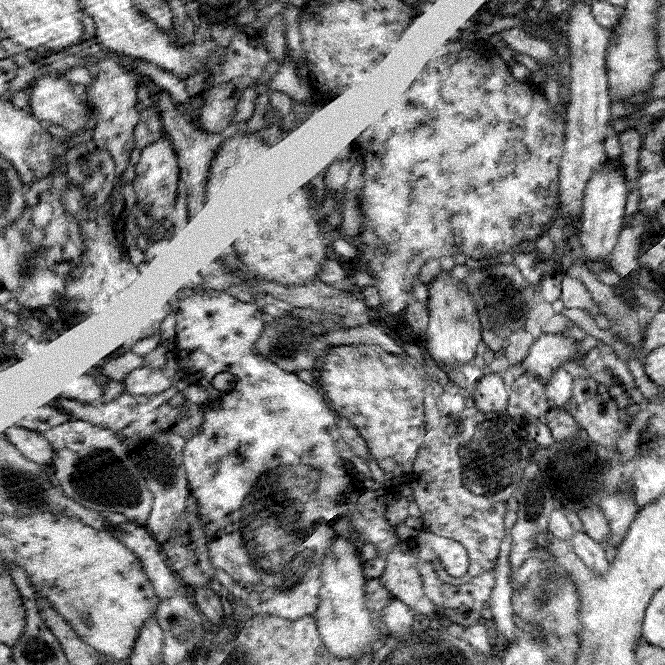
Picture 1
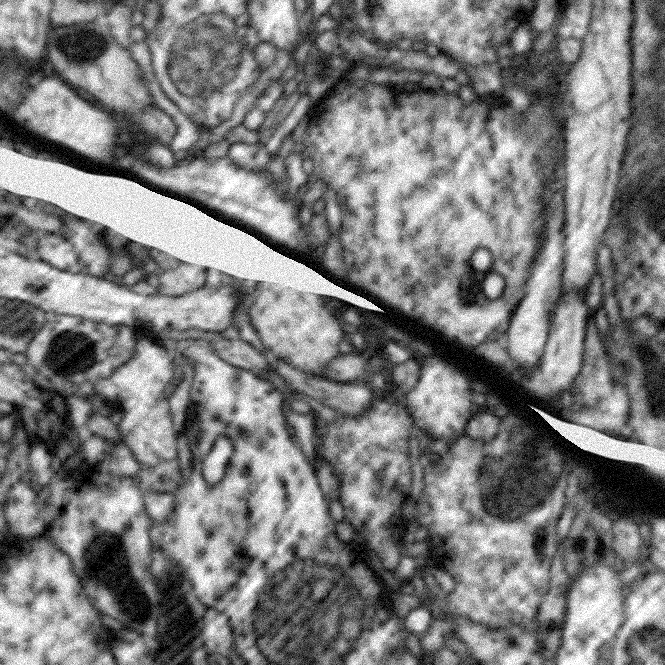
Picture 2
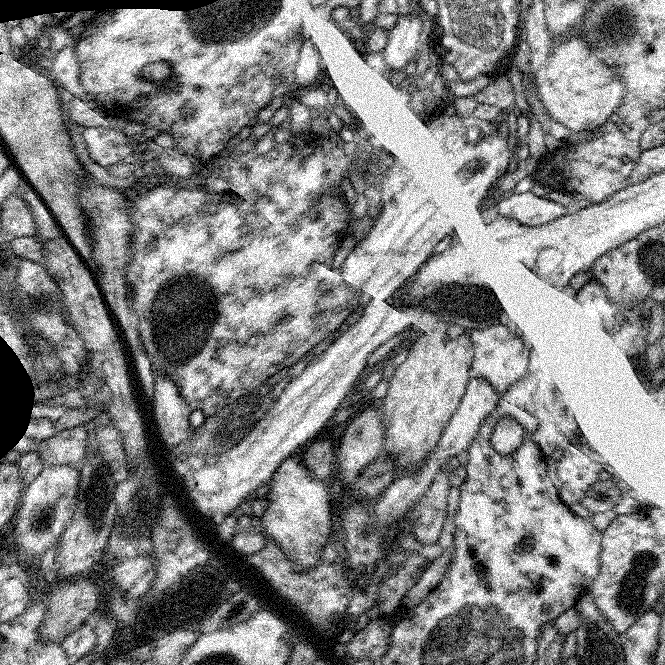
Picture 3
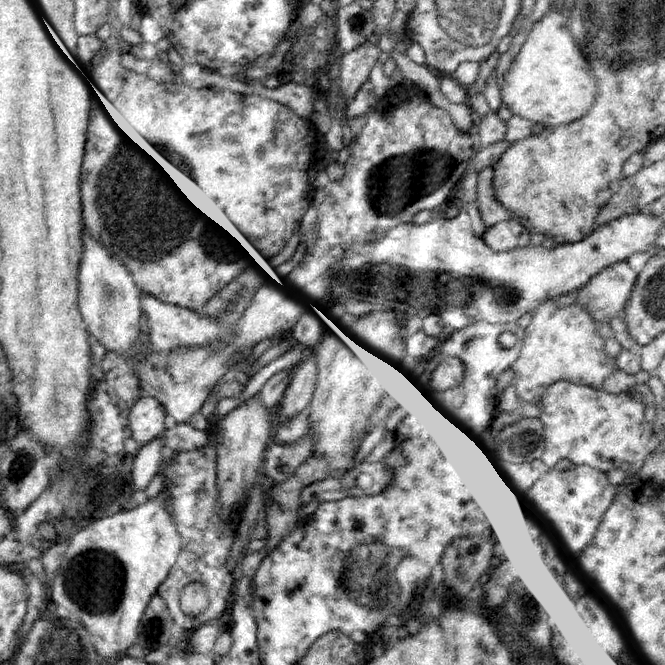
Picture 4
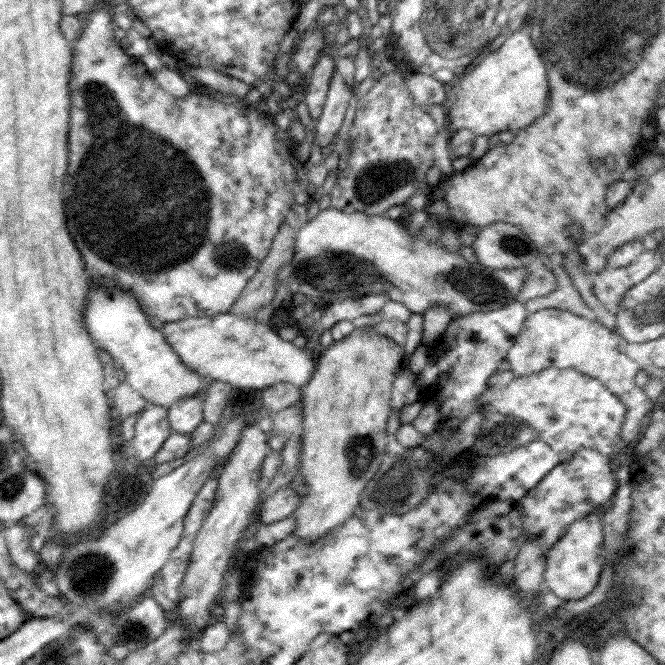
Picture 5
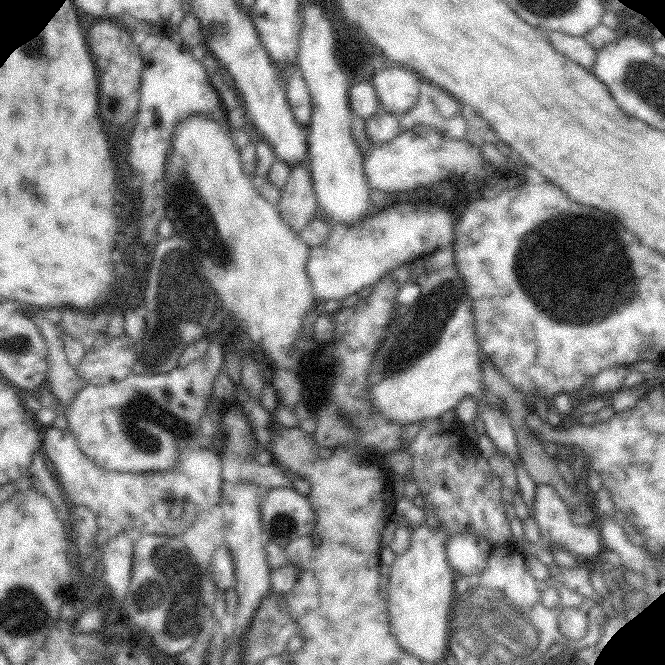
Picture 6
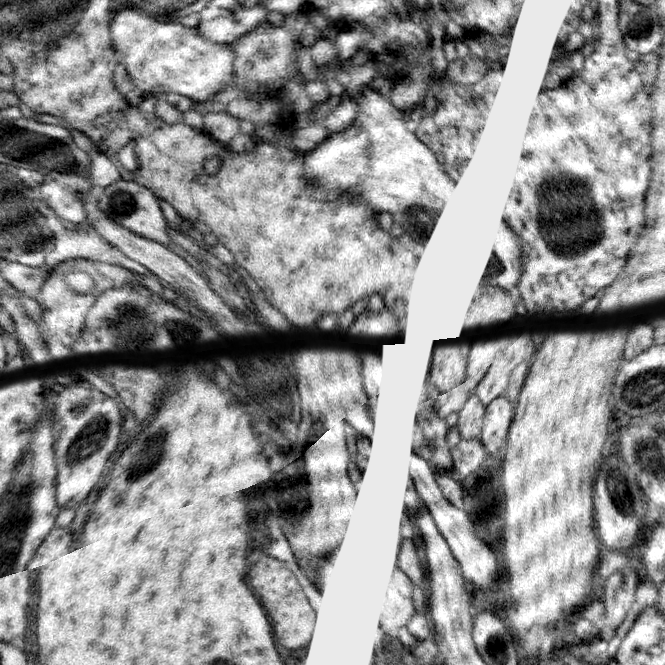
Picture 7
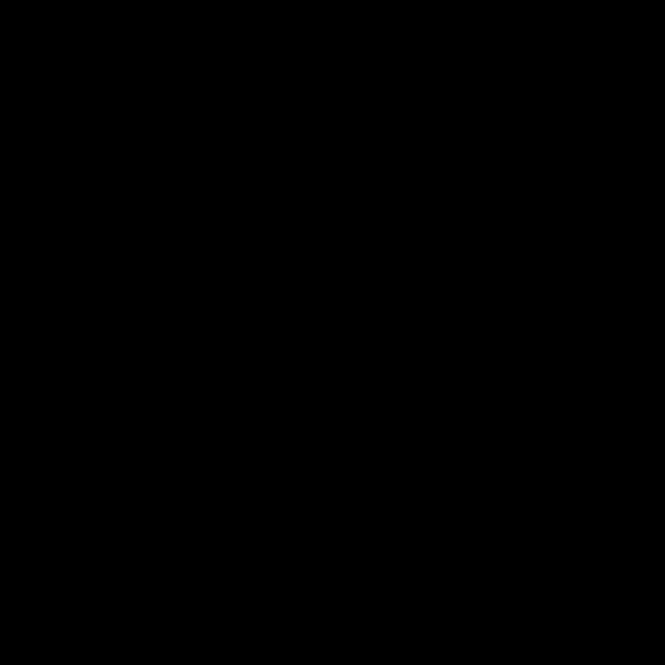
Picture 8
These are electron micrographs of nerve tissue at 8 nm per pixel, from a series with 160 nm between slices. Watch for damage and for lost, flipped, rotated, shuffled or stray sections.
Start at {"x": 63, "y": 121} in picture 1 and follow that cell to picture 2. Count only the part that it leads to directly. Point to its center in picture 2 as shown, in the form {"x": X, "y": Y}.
{"x": 55, "y": 251}

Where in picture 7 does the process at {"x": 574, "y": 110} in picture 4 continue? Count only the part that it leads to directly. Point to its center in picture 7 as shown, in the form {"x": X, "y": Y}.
{"x": 161, "y": 59}

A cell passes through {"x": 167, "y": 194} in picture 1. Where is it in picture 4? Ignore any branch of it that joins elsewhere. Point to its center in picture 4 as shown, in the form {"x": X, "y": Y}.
{"x": 511, "y": 235}

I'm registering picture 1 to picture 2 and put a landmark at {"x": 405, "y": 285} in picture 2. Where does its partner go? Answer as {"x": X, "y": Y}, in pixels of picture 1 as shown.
{"x": 436, "y": 201}

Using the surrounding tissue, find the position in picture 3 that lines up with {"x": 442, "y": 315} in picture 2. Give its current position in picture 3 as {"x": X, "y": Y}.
{"x": 243, "y": 383}

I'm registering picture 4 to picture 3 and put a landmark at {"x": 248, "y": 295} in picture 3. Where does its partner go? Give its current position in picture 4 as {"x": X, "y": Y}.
{"x": 219, "y": 191}

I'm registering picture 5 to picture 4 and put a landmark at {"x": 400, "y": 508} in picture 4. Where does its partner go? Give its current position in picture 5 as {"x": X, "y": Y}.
{"x": 406, "y": 514}

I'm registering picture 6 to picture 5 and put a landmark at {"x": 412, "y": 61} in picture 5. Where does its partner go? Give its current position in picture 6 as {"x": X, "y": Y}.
{"x": 489, "y": 560}

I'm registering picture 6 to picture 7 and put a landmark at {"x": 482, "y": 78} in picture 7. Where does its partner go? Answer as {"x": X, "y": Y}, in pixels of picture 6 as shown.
{"x": 596, "y": 370}

